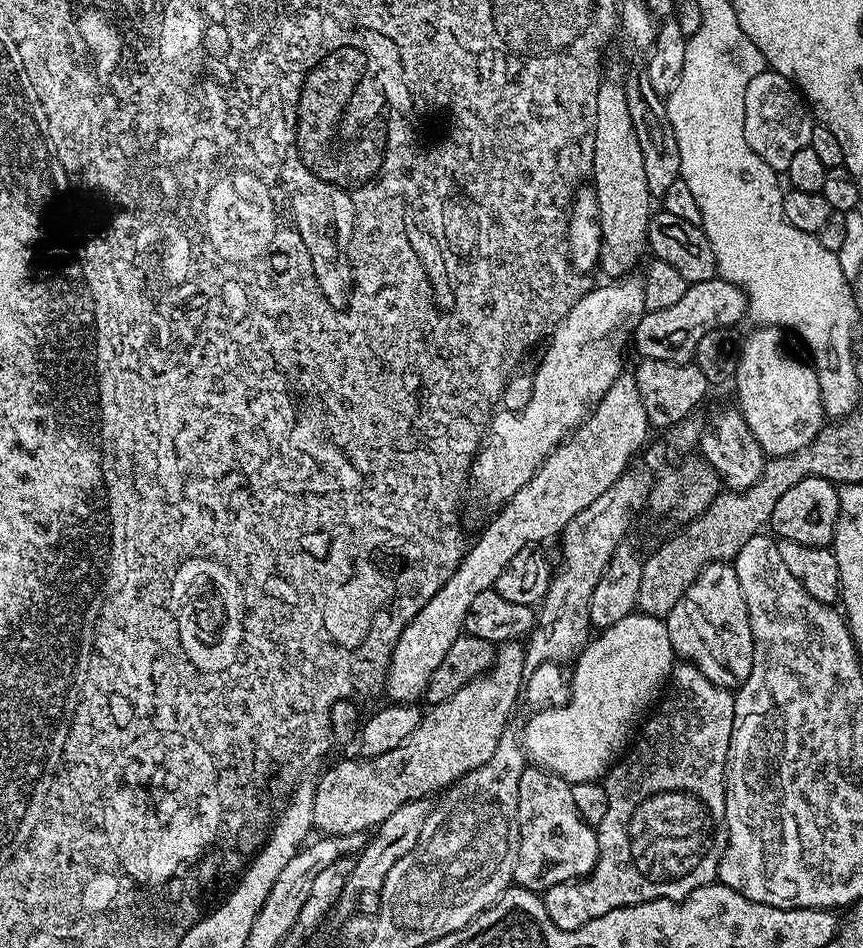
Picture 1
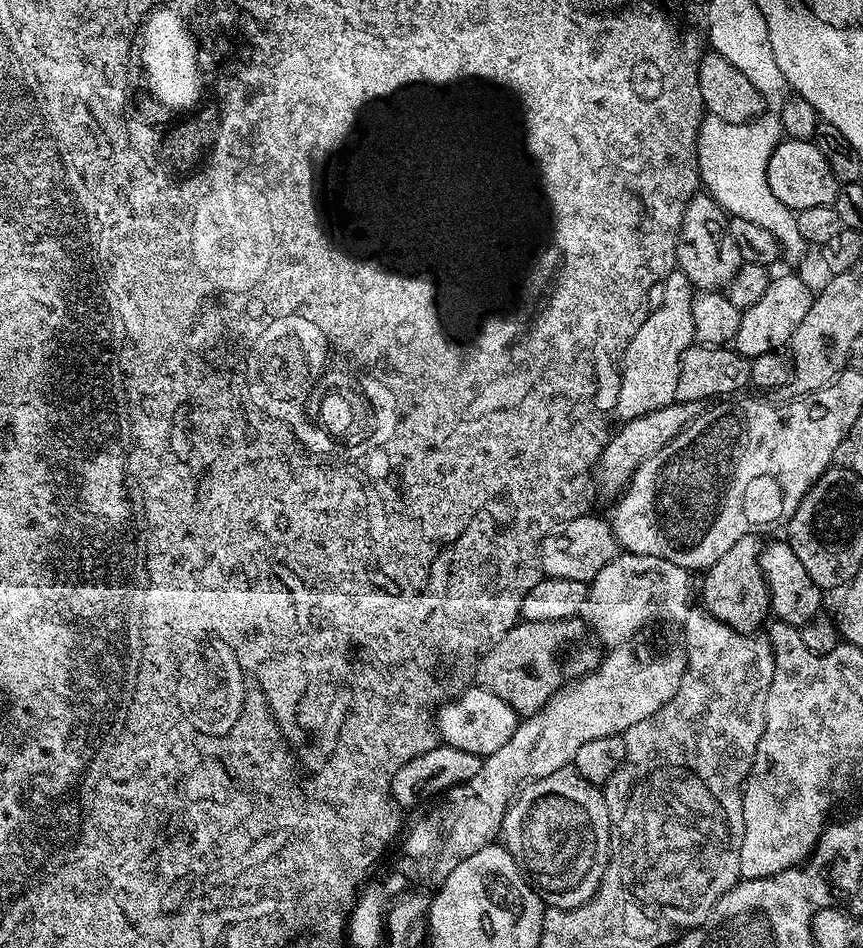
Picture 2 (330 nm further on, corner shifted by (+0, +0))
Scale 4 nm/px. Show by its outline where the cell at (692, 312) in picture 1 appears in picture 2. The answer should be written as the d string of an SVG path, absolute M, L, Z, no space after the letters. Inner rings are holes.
M780 276L769 279L766 286L766 292L762 294L762 298L758 298L758 302L754 302L749 308L743 309L740 313L740 321L738 322L738 334L734 341L734 347L737 352L749 358L758 354L766 354L783 349L785 345L791 341L794 330L798 330L798 326L802 323L802 318L806 318L806 314L810 311L810 306L814 299L813 289L808 289L808 284L800 276Z

